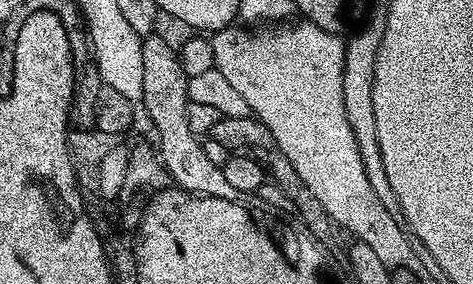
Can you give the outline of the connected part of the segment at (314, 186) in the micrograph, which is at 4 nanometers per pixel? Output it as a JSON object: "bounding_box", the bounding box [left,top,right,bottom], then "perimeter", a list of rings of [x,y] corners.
{"bounding_box":[211,20,368,231],"perimeter":[[[298,20],[273,28],[243,28],[238,24],[225,26],[213,33],[211,42],[215,69],[230,81],[236,92],[240,92],[240,96],[248,103],[251,115],[265,124],[268,132],[272,132],[280,152],[284,152],[284,156],[288,156],[288,164],[296,168],[296,176],[300,176],[308,192],[312,192],[312,196],[324,204],[324,212],[328,212],[331,223],[346,231],[348,228],[360,230],[360,218],[354,218],[354,214],[356,210],[360,212],[360,192],[368,192],[368,172],[364,172],[364,160],[360,160],[356,136],[352,136],[352,128],[344,112],[346,42],[340,39],[338,34],[316,24]]]}

